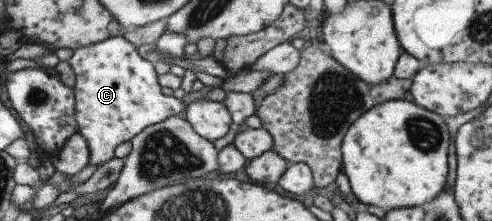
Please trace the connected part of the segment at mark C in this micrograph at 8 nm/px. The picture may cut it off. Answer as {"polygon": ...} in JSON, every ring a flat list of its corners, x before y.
{"polygon":[[117,36,72,51,67,62,76,78,73,88,76,133,86,143,89,165,98,167,110,161,117,145,129,141,142,129,168,117,179,116,185,110,180,99,162,95,153,64,174,64,192,73,205,73,220,80,229,76,225,66,212,56,186,56,183,59,165,56,162,61,155,45,152,42,134,48,122,36]]}

